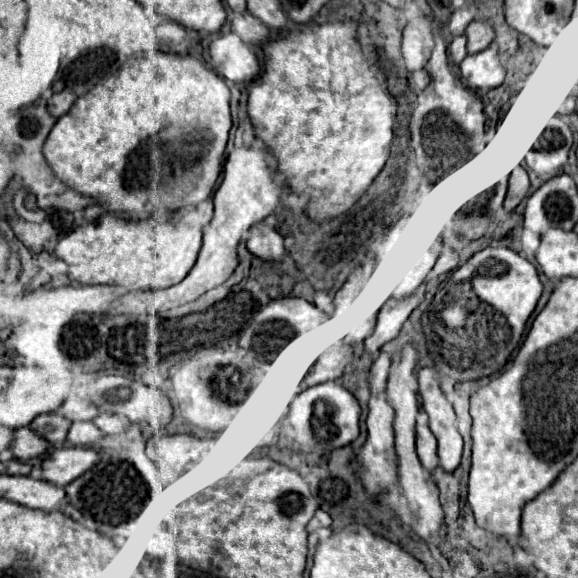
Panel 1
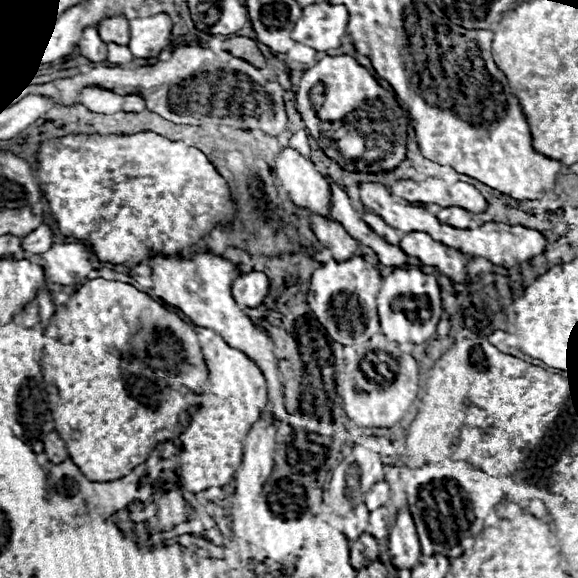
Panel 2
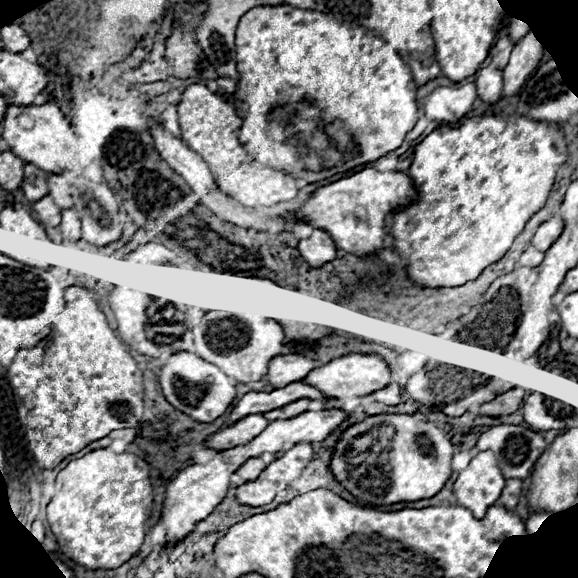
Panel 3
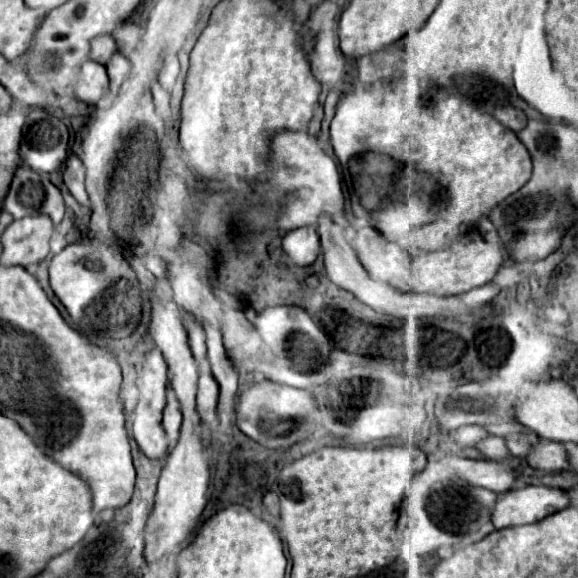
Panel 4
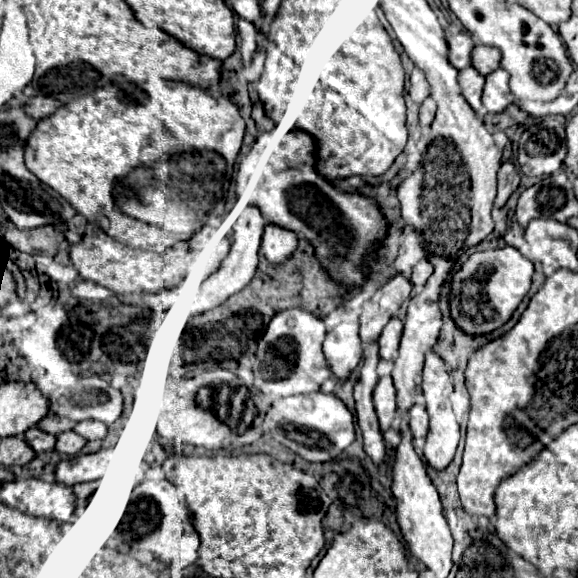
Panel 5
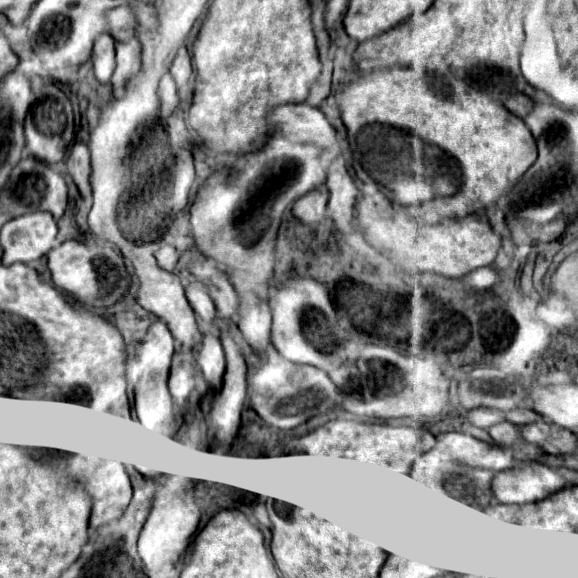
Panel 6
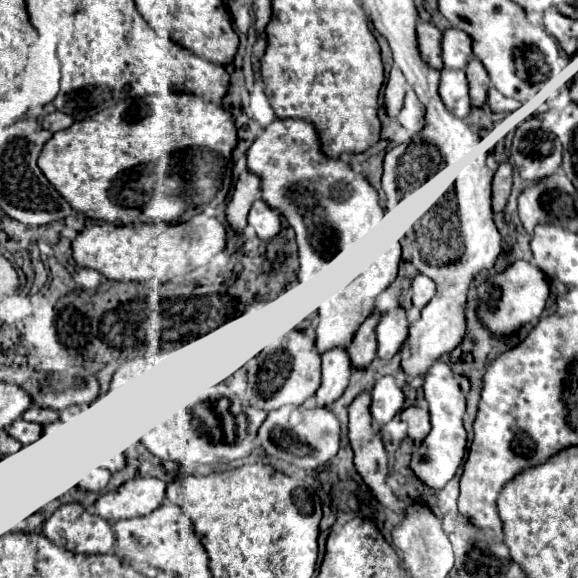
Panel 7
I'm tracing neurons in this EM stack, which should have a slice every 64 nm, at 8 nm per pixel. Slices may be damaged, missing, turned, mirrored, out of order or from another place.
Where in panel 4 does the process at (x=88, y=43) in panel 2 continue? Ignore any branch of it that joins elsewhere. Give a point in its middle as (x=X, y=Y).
(x=126, y=35)

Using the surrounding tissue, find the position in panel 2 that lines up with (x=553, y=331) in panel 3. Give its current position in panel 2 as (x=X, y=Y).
(x=178, y=48)

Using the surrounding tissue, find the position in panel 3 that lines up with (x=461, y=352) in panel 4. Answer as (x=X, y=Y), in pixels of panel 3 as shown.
(x=139, y=176)

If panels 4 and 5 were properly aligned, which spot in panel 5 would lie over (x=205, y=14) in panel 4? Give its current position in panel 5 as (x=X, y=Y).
(x=386, y=22)

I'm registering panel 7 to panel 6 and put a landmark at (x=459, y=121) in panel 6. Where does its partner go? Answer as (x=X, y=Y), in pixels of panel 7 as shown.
(x=119, y=138)

